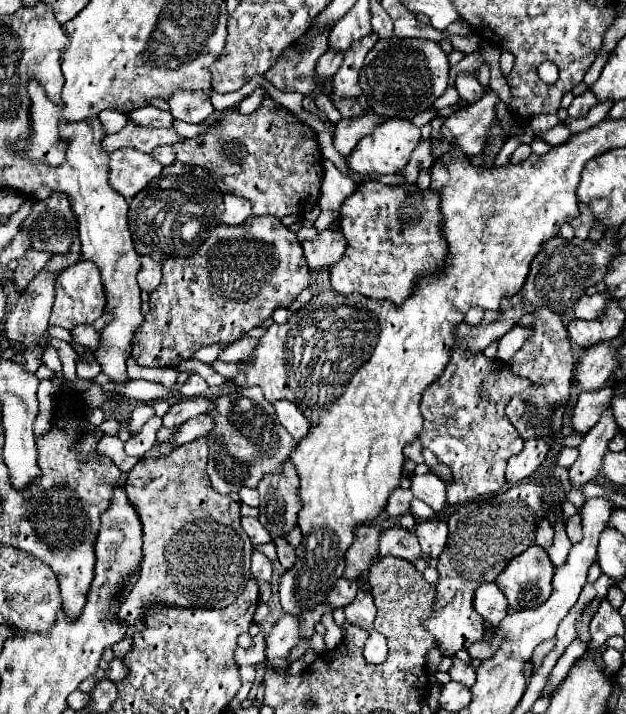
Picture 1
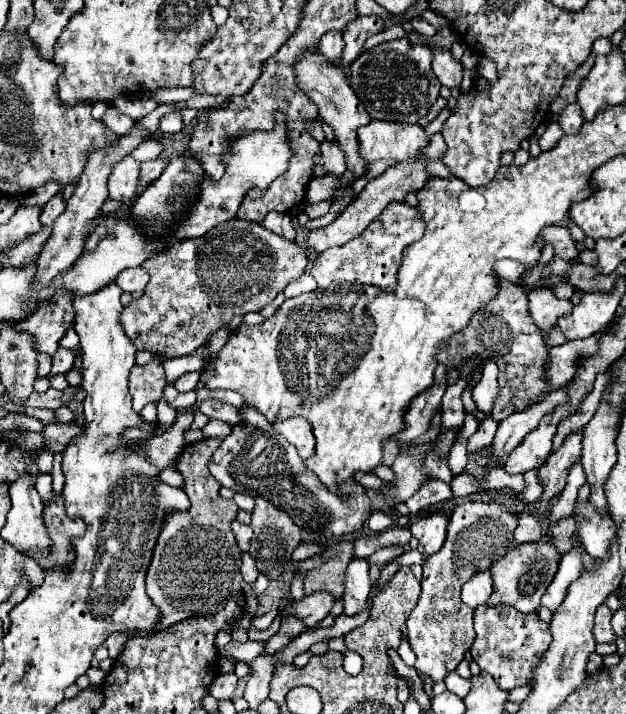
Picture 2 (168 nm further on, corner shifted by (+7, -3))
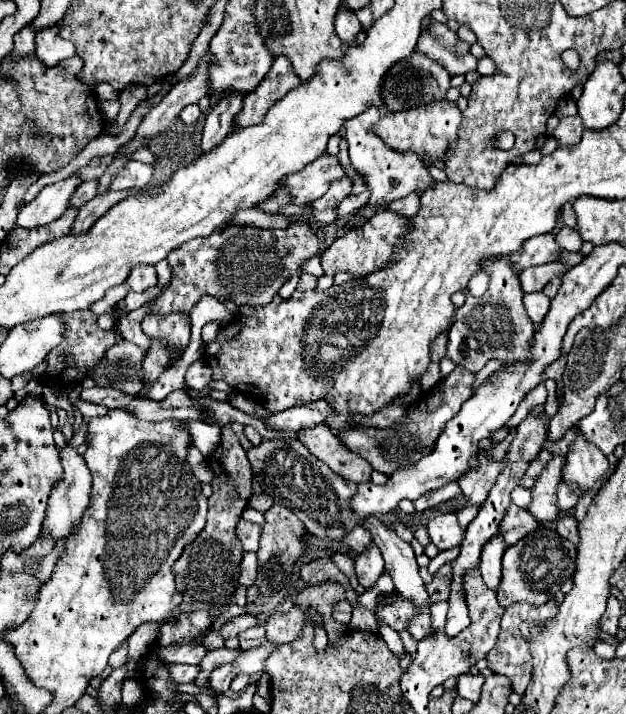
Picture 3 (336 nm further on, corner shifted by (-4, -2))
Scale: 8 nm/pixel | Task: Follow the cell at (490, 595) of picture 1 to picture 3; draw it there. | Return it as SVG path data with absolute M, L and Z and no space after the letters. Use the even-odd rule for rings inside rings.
M495 535L495 539L491 539L491 543L487 543L487 547L483 547L483 551L481 551L479 569L481 569L485 585L491 591L497 591L499 583L501 583L501 557L503 557L503 551L505 551L505 543L499 535Z

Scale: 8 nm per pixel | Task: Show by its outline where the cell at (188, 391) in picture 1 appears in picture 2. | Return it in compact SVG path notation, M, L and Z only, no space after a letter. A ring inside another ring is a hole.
M188 372L188 374L180 376L180 378L174 382L174 388L176 388L178 392L190 392L190 390L196 388L198 380L200 380L200 372Z

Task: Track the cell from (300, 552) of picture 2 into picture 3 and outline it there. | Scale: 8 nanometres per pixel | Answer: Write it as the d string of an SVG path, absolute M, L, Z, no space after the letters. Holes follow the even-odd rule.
M335 551L333 555L331 555L331 559L335 561L335 565L339 567L339 571L341 573L345 573L347 575L347 579L349 579L349 583L351 583L351 587L355 589L355 593L363 593L365 589L357 583L357 577L355 577L355 569L353 569L353 559L351 557L347 557L345 553L339 553L339 551Z

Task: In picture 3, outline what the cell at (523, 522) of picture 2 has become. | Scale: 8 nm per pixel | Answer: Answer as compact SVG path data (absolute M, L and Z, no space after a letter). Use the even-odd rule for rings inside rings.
M513 505L513 507L509 507L507 515L503 517L503 523L499 529L501 529L505 543L515 545L517 541L521 541L529 533L533 533L537 527L539 527L539 523L535 521L535 517L531 513L527 513L527 509Z

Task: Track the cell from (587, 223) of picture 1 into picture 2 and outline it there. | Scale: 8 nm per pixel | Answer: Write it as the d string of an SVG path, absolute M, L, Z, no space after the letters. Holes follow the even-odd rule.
M552 224L552 226L546 226L542 232L540 232L540 240L544 246L552 246L554 248L554 254L566 262L572 262L576 256L578 256L578 250L574 246L574 240L568 232L566 226L558 226L558 224Z

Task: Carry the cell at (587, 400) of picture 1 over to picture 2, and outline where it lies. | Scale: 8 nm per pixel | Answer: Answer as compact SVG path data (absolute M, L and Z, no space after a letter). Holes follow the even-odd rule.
M572 434L564 440L564 444L548 458L544 466L538 468L538 476L542 482L542 498L544 502L560 496L566 486L568 470L582 456L582 434Z

